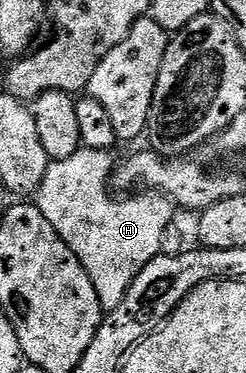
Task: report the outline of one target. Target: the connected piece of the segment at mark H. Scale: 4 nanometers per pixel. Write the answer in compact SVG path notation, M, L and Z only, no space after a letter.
M82 147L63 161L50 162L47 177L43 177L43 185L39 185L35 196L35 205L41 210L43 217L51 221L55 233L59 233L71 253L79 257L83 269L87 269L87 277L91 277L91 285L95 285L95 293L99 293L99 305L105 313L114 311L123 302L123 297L127 297L127 289L131 289L131 281L135 281L135 277L143 273L145 266L156 255L162 254L165 230L173 219L173 211L175 212L174 204L160 193L114 197L111 194L111 176L115 166L113 157L107 151Z

